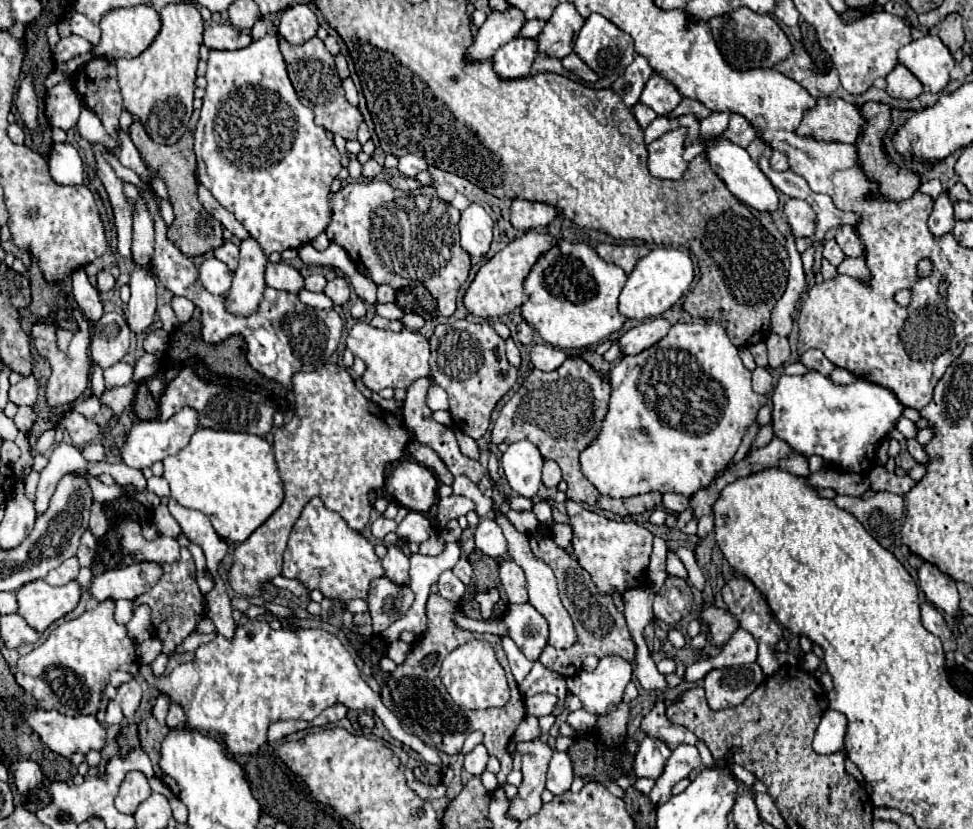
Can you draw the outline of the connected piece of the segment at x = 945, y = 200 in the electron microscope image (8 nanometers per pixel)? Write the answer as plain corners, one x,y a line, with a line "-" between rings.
942,191
940,197
934,203
934,211
928,219
928,227
938,237
938,235
944,235
944,233
950,233
952,227
954,227
954,221
956,221
954,219
954,203
950,201
948,193

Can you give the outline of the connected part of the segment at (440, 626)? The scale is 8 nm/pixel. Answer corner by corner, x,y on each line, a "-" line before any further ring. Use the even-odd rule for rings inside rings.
438,593
430,595
430,599
428,599
428,633
412,647
412,653
408,655
406,663
398,665
396,671
390,675
386,687
380,693
382,695
382,703
398,717
398,721
400,721
400,725
402,725
402,729
406,733
420,737
426,745
430,745
436,751
446,753
446,755
460,753
462,743
466,739
466,733
482,731
484,733
484,741
482,741
484,747
488,749
490,755
496,755
502,761
502,769
500,769
500,773
496,777
498,777
498,783
504,785
506,783
506,775
512,769
512,759
506,753
506,745
510,743
512,733
516,731
520,721
526,717
524,697
522,697
518,685
514,681
514,675
510,671
506,653
502,649
502,639
496,637
496,635
480,635
480,633
470,633
470,631
460,629
456,625
456,621
454,621
454,613
456,611
458,611
458,603
448,601
-
472,639
490,641
494,645
494,649
496,649
496,655
498,655
504,671
508,673
508,685
512,697
504,707
498,707
498,709
492,707
492,709
484,709
484,711
460,709
458,705
452,705
452,699
450,699
448,691
440,683
438,671
440,671
440,665
442,665
444,657
452,649
456,649
458,645
462,645
466,641
472,641

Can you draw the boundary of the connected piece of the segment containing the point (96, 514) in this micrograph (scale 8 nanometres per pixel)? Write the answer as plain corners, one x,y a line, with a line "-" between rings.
92,503
92,513
90,513
90,531
92,535
98,539
108,531
108,523
106,523
106,515
104,515
104,507
102,503

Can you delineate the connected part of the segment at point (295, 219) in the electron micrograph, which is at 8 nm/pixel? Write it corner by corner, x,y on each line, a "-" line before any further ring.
266,35
236,51
210,51
206,81
204,105
194,131
198,181
222,207
236,215
266,255
310,243
328,227
328,193
342,165
340,153
326,137
324,127
314,123
312,109
300,103
288,79
278,37

